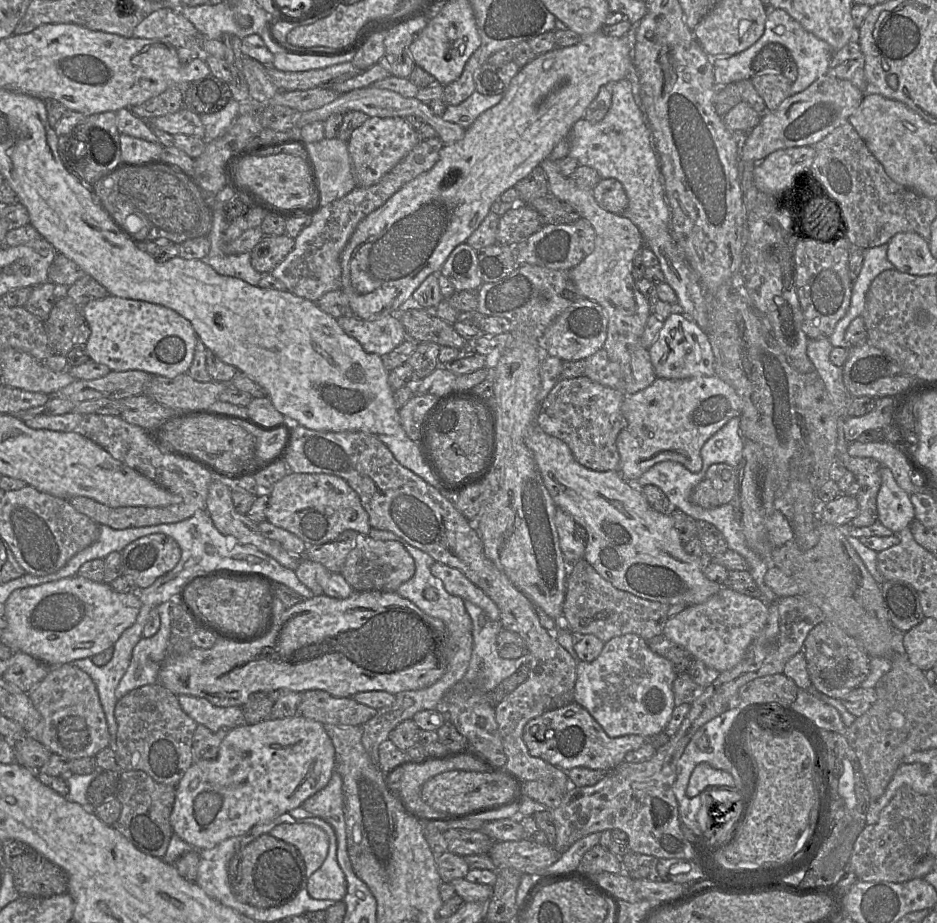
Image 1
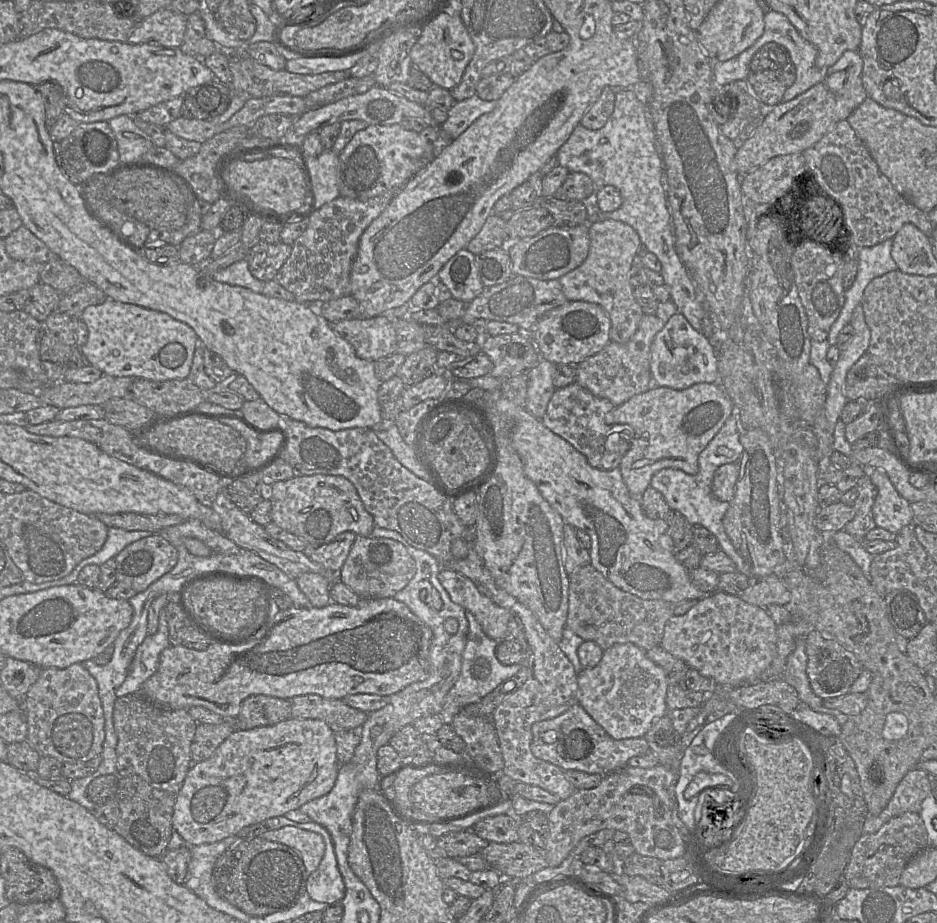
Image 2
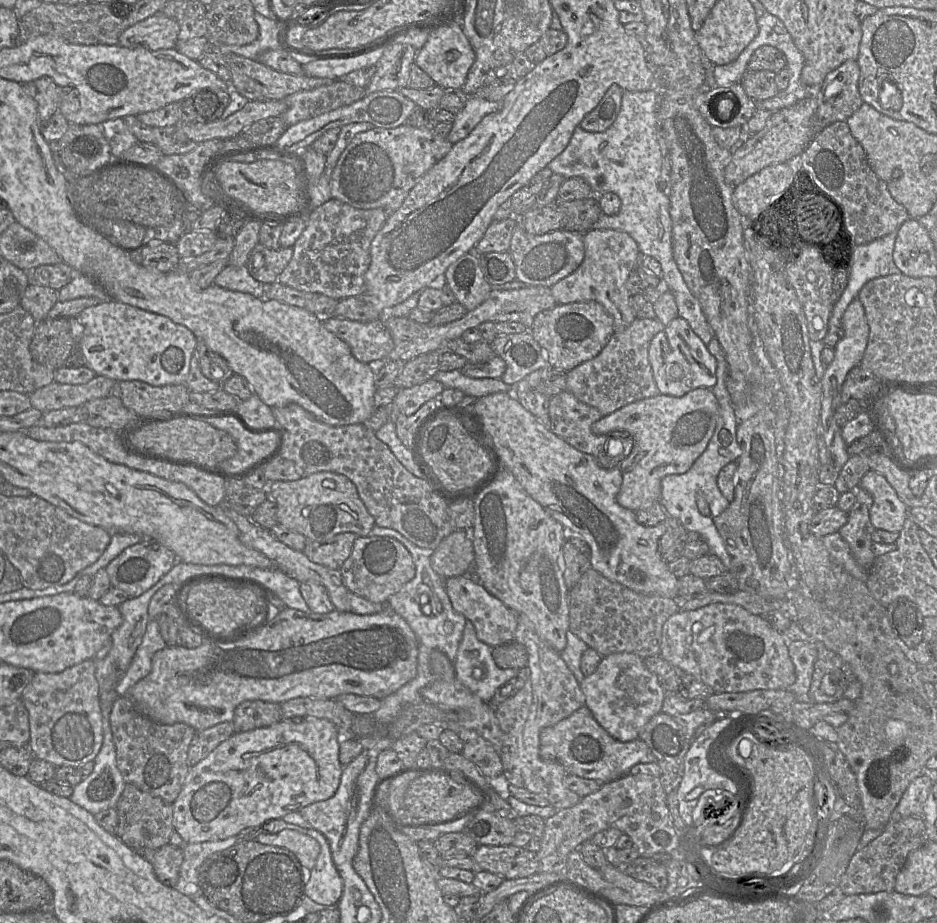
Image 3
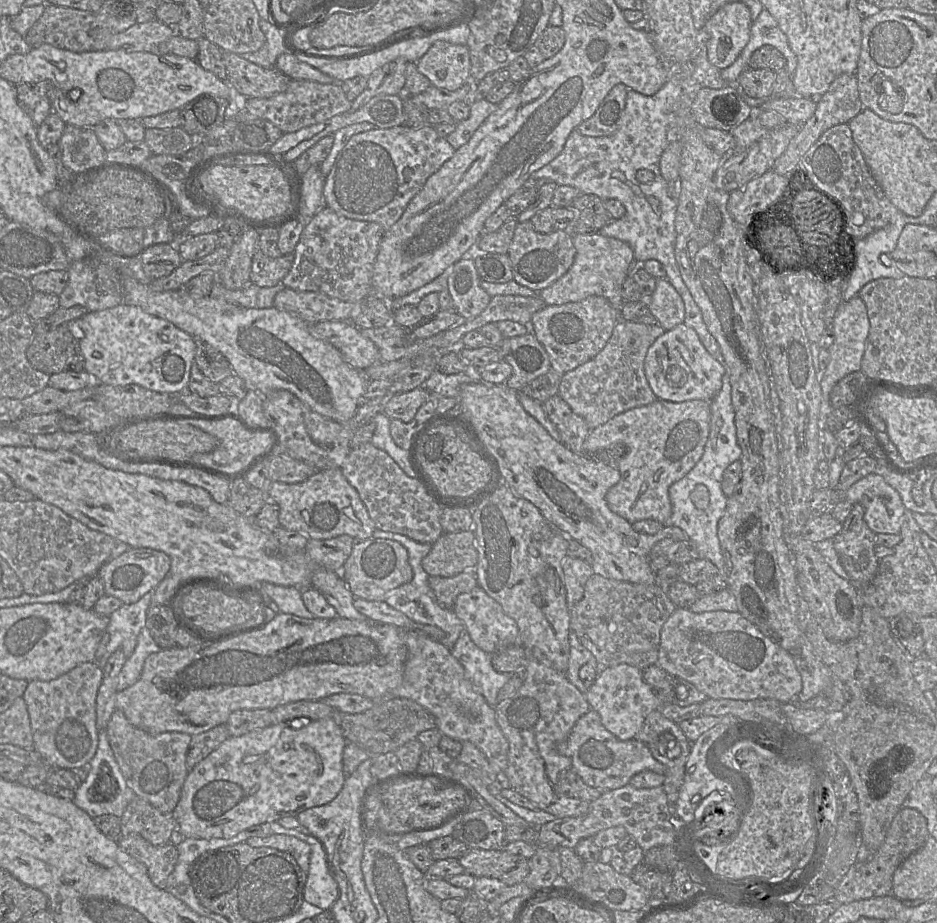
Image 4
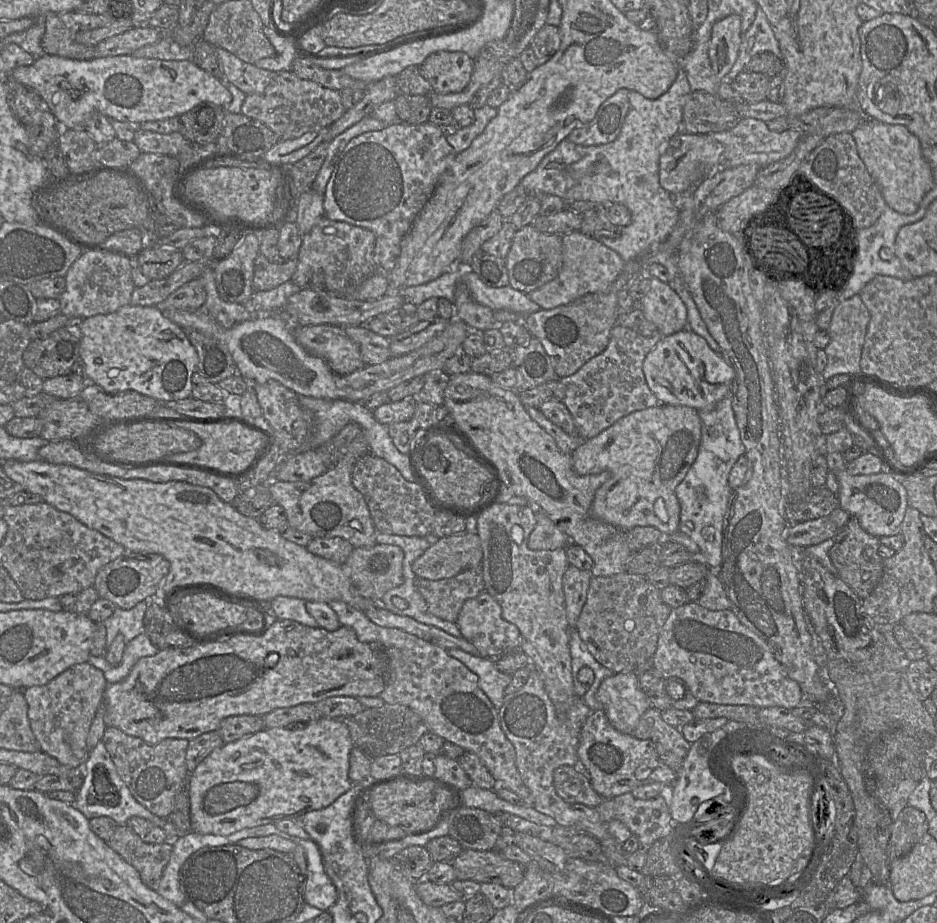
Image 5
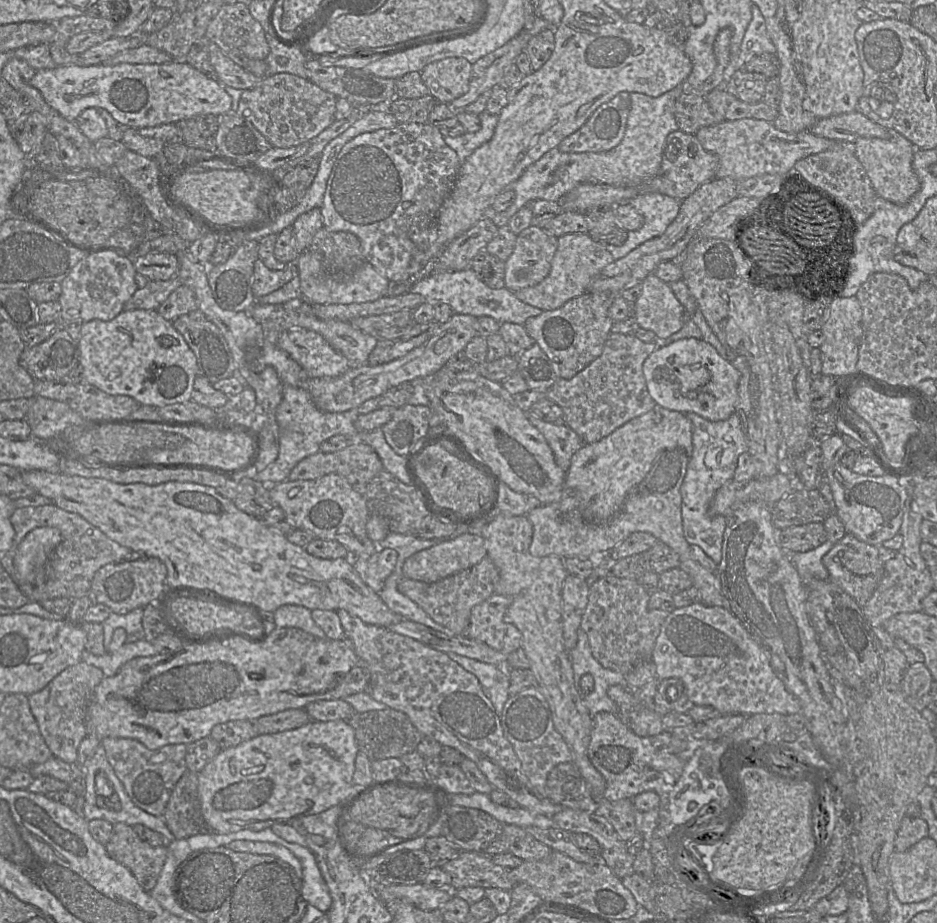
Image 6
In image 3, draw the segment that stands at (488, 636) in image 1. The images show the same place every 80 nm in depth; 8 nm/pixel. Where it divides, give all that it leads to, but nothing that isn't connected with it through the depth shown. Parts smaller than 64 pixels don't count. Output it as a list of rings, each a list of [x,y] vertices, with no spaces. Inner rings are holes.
[[[466,621],[454,667],[457,680],[484,702],[521,669],[503,669],[496,665],[493,648],[477,638],[474,625]]]

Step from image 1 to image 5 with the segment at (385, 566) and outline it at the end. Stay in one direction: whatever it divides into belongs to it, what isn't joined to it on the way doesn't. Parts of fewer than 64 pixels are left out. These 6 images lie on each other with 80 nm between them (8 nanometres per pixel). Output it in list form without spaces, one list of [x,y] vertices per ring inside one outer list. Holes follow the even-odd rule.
[[[375,544],[354,548],[345,562],[358,593],[374,602],[403,581],[403,550],[396,545]]]

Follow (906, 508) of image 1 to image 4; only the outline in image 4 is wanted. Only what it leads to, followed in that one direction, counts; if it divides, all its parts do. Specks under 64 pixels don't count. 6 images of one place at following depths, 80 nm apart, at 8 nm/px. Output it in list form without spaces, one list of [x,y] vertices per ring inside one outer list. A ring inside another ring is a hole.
[[[881,472],[866,475],[842,494],[852,504],[859,503],[864,507],[864,520],[874,533],[900,534],[906,508],[899,493],[886,482]]]

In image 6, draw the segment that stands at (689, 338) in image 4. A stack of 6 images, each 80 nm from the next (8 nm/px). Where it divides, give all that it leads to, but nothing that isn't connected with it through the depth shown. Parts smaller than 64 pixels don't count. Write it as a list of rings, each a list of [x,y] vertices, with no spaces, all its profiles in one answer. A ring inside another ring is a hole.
[[[685,338],[657,347],[644,361],[643,374],[651,398],[660,407],[696,413],[712,422],[735,413],[740,373],[703,339]]]

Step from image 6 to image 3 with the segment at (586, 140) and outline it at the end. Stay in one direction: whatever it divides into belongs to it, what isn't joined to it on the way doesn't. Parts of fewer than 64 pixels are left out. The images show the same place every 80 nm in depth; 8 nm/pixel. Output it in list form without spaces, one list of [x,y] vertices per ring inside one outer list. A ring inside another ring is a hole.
[[[613,84],[605,93],[599,104],[588,113],[580,126],[589,132],[604,132],[616,120],[622,105],[624,90]]]

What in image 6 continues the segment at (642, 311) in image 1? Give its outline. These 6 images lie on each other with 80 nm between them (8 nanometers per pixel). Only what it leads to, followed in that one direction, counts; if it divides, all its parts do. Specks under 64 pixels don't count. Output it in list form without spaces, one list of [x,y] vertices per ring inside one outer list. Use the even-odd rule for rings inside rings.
[[[588,233],[560,236],[548,276],[535,286],[515,291],[515,295],[522,302],[543,311],[558,309],[567,301],[588,292],[592,280],[614,260],[611,253],[602,244],[593,240]]]

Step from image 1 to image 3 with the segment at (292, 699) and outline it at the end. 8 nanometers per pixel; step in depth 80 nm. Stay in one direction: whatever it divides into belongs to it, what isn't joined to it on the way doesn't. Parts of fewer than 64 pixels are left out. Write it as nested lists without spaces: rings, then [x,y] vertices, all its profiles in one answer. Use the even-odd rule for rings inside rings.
[[[262,700],[244,701],[235,710],[234,732],[246,732],[268,727],[282,720],[281,704]]]

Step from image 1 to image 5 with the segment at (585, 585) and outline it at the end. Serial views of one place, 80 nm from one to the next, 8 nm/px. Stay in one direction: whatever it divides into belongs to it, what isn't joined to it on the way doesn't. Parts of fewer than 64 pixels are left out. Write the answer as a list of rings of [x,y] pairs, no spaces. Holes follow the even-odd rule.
[[[626,572],[591,578],[587,600],[574,629],[586,644],[588,651],[600,664],[614,673],[643,673],[652,668],[659,634],[672,611],[672,608],[662,601],[660,591],[650,584],[645,576]]]

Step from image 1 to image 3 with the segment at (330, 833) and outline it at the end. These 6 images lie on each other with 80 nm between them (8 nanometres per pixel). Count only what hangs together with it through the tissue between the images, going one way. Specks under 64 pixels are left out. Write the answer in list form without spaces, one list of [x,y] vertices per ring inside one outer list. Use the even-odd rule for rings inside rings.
[[[282,818],[275,819],[266,826],[266,833],[278,833],[284,829],[292,829],[307,834],[319,843],[320,853],[310,872],[305,894],[316,903],[326,907],[337,907],[343,893],[343,880],[334,865],[326,837],[312,827],[305,829],[296,824],[287,823]]]

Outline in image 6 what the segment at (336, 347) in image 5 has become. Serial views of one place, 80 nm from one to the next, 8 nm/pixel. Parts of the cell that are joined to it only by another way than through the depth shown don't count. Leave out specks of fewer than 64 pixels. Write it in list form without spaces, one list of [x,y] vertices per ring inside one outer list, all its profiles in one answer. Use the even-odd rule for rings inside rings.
[[[285,330],[278,335],[277,346],[301,366],[308,379],[337,377],[350,369],[346,357],[312,330]]]

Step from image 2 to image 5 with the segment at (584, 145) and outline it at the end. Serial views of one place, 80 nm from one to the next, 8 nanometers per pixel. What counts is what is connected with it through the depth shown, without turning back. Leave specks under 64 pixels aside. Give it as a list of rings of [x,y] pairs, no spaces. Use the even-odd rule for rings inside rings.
[[[679,68],[677,77],[671,87],[657,99],[647,99],[639,92],[630,91],[629,111],[623,122],[618,137],[611,143],[597,146],[582,146],[564,139],[552,152],[546,155],[537,168],[526,175],[520,182],[529,195],[555,195],[567,203],[574,201],[592,201],[604,205],[622,204],[631,213],[629,225],[620,229],[617,238],[601,239],[604,245],[617,252],[627,262],[632,259],[645,261],[646,268],[653,263],[659,263],[668,271],[668,284],[680,296],[687,310],[687,325],[697,335],[706,340],[709,347],[721,354],[719,344],[710,335],[706,324],[683,280],[677,266],[677,254],[668,254],[660,251],[660,246],[665,242],[674,229],[679,219],[679,204],[673,200],[672,195],[663,189],[659,182],[659,161],[665,144],[676,134],[681,132],[683,107],[692,93],[685,71]]]

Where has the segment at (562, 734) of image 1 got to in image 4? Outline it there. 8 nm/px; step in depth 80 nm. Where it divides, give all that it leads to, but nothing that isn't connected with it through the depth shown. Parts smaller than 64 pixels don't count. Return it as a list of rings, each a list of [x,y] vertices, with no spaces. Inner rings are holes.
[[[593,709],[579,718],[568,739],[558,744],[557,750],[560,754],[572,759],[574,771],[576,771],[585,783],[601,790],[614,790],[623,787],[630,783],[630,780],[634,775],[642,771],[653,771],[665,776],[664,765],[653,757],[646,744],[637,739],[630,739],[627,741],[618,739],[604,727],[600,715]]]

